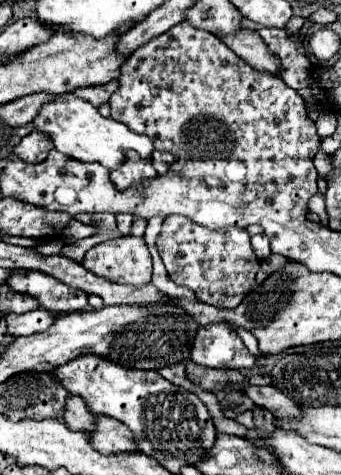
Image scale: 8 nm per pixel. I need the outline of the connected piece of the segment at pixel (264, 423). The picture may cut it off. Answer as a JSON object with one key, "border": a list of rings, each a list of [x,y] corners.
{"border":[[[261,408],[260,413],[254,411],[254,424],[260,437],[266,438],[271,432],[273,432],[275,429],[273,420],[274,417],[272,414],[263,408]]]}

